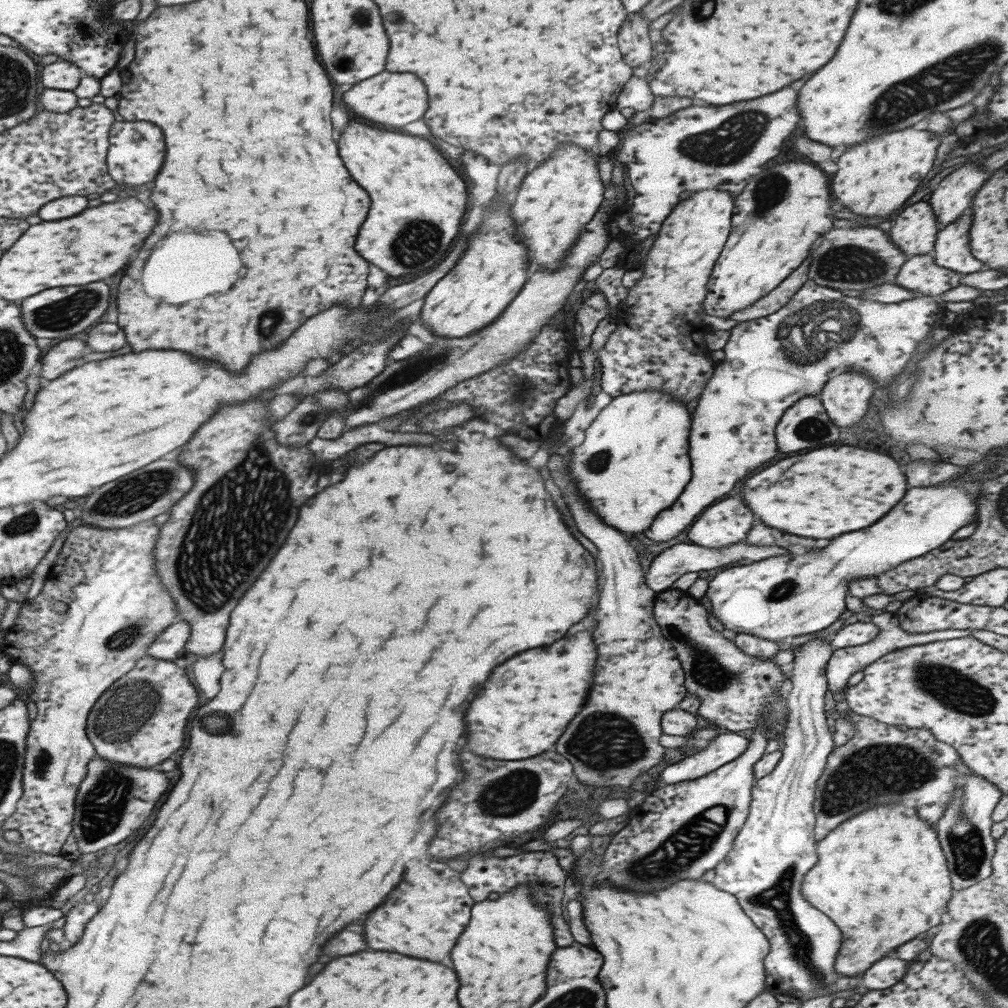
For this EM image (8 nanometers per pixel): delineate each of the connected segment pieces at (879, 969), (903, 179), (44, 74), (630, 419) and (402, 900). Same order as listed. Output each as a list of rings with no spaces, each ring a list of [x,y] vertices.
[[[881,958],[861,976],[861,980],[863,980],[863,986],[869,988],[871,992],[887,990],[889,986],[899,984],[899,980],[907,976],[907,968],[909,968],[909,962],[905,960]]]
[[[907,128],[901,132],[881,134],[875,140],[847,148],[837,160],[837,172],[831,178],[831,196],[843,204],[851,214],[863,218],[883,218],[893,222],[893,214],[905,206],[905,202],[917,192],[917,188],[929,178],[933,162],[937,160],[937,146],[941,140],[931,132]]]
[[[53,62],[41,70],[41,86],[45,90],[73,92],[81,82],[81,70],[71,62]]]
[[[631,392],[617,396],[589,424],[585,430],[585,440],[569,452],[569,476],[575,482],[579,496],[589,504],[591,512],[601,522],[619,530],[627,540],[635,538],[637,534],[645,534],[655,520],[653,516],[669,508],[689,482],[689,414],[685,406],[687,404],[663,396],[663,392]]]
[[[421,860],[407,866],[401,884],[383,900],[375,912],[367,914],[365,940],[367,948],[383,952],[399,952],[411,958],[429,962],[443,962],[449,958],[449,950],[469,922],[469,908],[473,900],[461,874],[447,864]]]

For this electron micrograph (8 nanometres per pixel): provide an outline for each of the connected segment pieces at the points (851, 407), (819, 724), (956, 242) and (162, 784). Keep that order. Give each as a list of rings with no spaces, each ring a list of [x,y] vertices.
[[[839,372],[831,374],[819,400],[835,426],[851,428],[865,416],[871,396],[873,382],[869,378],[857,372]]]
[[[813,638],[791,650],[795,650],[793,652],[795,658],[789,664],[789,688],[785,692],[787,724],[783,730],[783,750],[779,750],[781,760],[777,762],[771,774],[763,776],[761,780],[755,780],[751,788],[749,816],[743,828],[737,832],[737,838],[733,840],[735,848],[731,848],[731,852],[723,860],[727,864],[719,862],[719,866],[715,866],[713,886],[719,888],[721,892],[733,894],[739,906],[743,908],[743,912],[751,918],[751,922],[767,936],[771,950],[765,956],[763,964],[773,984],[779,984],[779,986],[769,986],[767,990],[817,992],[817,994],[809,994],[811,998],[815,998],[815,996],[821,996],[819,988],[831,984],[837,978],[833,972],[835,970],[833,958],[835,958],[837,948],[841,946],[841,934],[835,928],[835,924],[827,916],[811,908],[807,902],[803,902],[803,896],[799,892],[801,878],[817,862],[813,800],[815,800],[817,780],[825,770],[829,754],[833,752],[833,734],[827,730],[827,724],[823,718],[823,706],[825,706],[823,698],[825,698],[825,692],[829,690],[827,662],[833,654],[833,648],[831,648],[831,638]]]
[[[967,212],[959,220],[937,232],[935,248],[931,252],[935,266],[949,268],[961,276],[971,276],[973,272],[979,272],[983,268],[983,264],[969,254],[969,228],[971,214]]]
[[[95,754],[87,766],[87,776],[83,778],[75,798],[71,836],[75,836],[77,848],[83,854],[95,854],[125,840],[151,814],[157,800],[165,794],[167,784],[169,782],[161,772],[107,764]]]

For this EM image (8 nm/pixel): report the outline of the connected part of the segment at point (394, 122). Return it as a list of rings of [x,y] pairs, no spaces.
[[[379,72],[379,76],[371,76],[369,80],[361,80],[359,84],[353,84],[343,94],[341,102],[355,118],[389,130],[389,128],[401,128],[409,122],[419,120],[427,108],[427,94],[423,84],[411,74]]]

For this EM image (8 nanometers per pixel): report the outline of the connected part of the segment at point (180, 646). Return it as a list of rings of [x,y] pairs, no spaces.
[[[177,620],[167,626],[147,648],[147,656],[157,660],[173,662],[175,658],[185,658],[185,642],[189,638],[189,628],[185,622]]]

